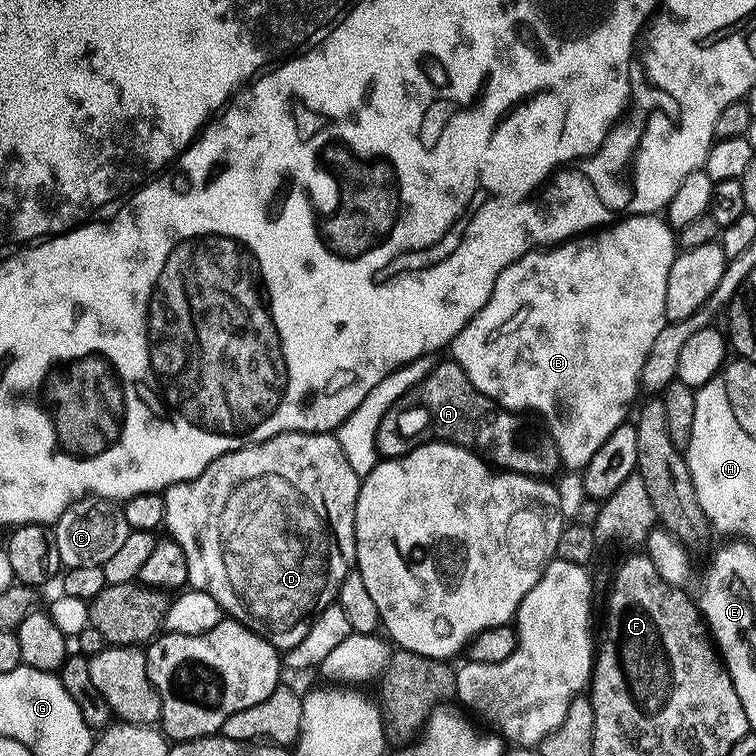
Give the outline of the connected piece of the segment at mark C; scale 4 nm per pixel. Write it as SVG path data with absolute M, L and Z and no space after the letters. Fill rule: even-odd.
M85 498L66 510L54 525L60 563L65 569L78 566L103 568L114 554L130 538L132 527L126 522L126 514L119 503L99 498Z

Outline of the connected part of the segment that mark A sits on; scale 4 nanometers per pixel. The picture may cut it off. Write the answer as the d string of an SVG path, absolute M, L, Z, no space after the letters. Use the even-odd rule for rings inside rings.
M437 363L432 375L412 388L382 420L377 450L384 460L396 460L425 444L443 442L475 452L497 469L515 472L517 476L552 478L556 471L561 471L558 446L547 427L536 429L528 424L527 415L509 412L495 400L489 400L473 386L460 364L447 363Z

